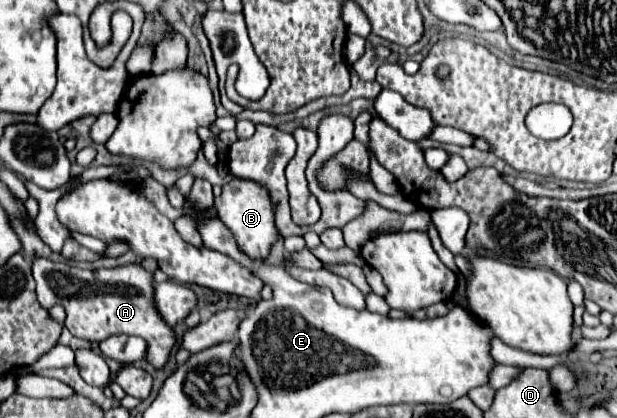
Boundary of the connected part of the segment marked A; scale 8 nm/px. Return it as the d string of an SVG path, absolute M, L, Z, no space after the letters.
M34 259L32 263L32 273L36 279L36 295L38 301L48 309L52 305L62 305L66 309L66 327L74 337L86 339L86 341L102 341L108 335L138 335L146 341L146 361L154 369L162 369L172 353L172 347L176 345L176 333L166 321L162 321L156 305L154 305L154 273L146 271L140 263L130 263L114 269L98 269L98 271L88 271L88 269L78 269L70 267L64 263L54 263L48 259Z

